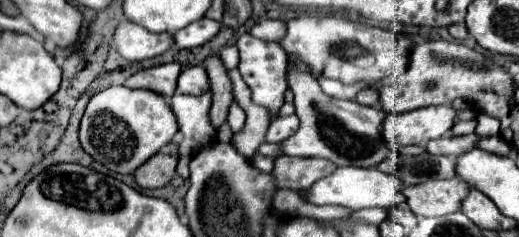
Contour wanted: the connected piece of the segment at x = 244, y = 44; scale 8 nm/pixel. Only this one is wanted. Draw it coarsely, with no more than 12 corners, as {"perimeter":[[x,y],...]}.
{"perimeter":[[240,35],[240,73],[270,119],[284,105],[288,55]]}

